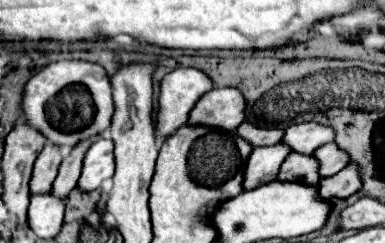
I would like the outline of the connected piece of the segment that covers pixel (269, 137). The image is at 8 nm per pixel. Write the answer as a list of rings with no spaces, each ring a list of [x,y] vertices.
[[[243,122],[237,130],[237,136],[243,136],[243,140],[247,140],[251,146],[273,146],[281,140],[283,130],[279,128],[259,128],[251,122]]]

